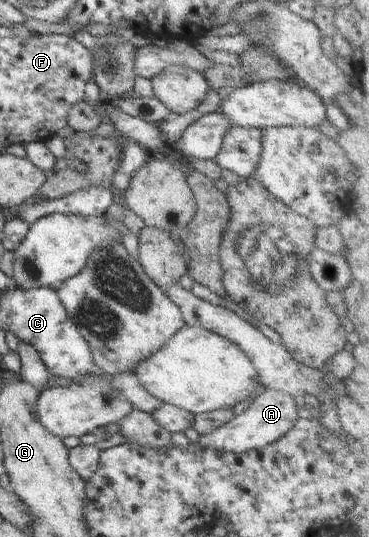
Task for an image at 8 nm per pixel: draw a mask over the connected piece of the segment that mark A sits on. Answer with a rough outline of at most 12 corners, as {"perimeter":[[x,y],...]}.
{"perimeter":[[266,390],[196,442],[233,454],[275,443],[300,419],[297,400]]}

